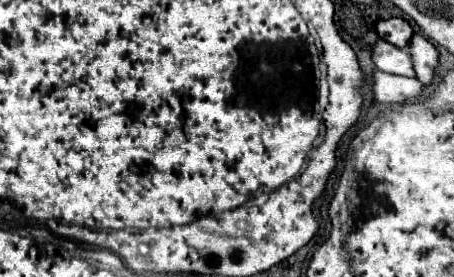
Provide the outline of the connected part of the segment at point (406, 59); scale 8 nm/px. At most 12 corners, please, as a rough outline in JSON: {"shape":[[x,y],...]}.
{"shape":[[390,42],[374,46],[372,60],[382,72],[416,76],[412,56]]}

